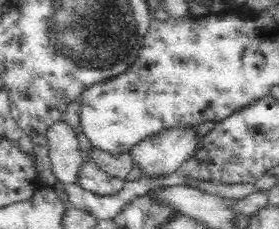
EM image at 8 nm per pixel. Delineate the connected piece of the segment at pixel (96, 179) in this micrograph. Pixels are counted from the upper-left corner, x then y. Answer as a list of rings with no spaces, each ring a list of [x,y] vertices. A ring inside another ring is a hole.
[[[85,161],[78,174],[78,184],[84,190],[93,192],[98,196],[113,196],[123,190],[123,182],[119,178],[109,176],[94,162]]]

